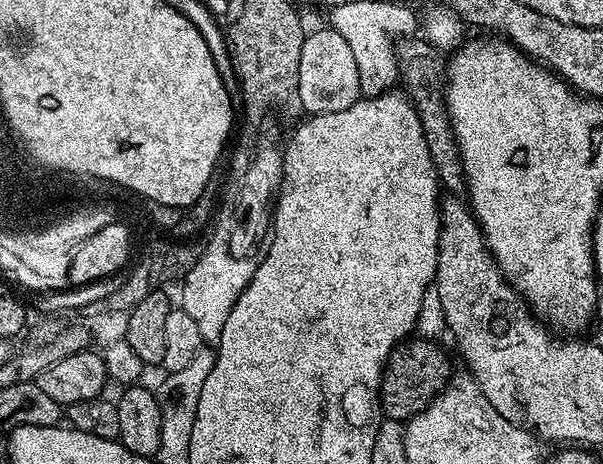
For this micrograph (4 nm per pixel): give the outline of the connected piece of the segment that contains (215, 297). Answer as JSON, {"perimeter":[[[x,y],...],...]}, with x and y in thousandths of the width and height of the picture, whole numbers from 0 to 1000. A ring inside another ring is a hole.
{"perimeter":[[[340,532],[335,534],[328,565],[317,575],[313,588],[305,591],[307,616],[300,623],[297,657],[310,670],[310,679],[317,679],[317,688],[323,688],[335,737],[358,739],[367,733],[370,696],[376,696],[376,679],[383,679],[396,636],[420,597],[423,578],[420,560],[418,552],[386,550],[378,532],[367,537]]]}

